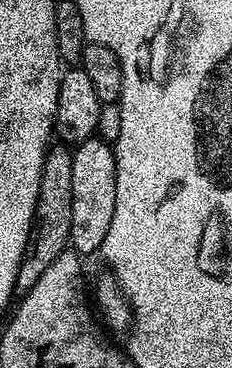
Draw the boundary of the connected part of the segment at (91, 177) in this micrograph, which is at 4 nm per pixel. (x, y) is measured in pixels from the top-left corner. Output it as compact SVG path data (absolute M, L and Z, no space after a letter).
M94 136L76 145L72 153L74 160L69 244L78 255L94 255L100 251L115 212L116 151L108 141Z

